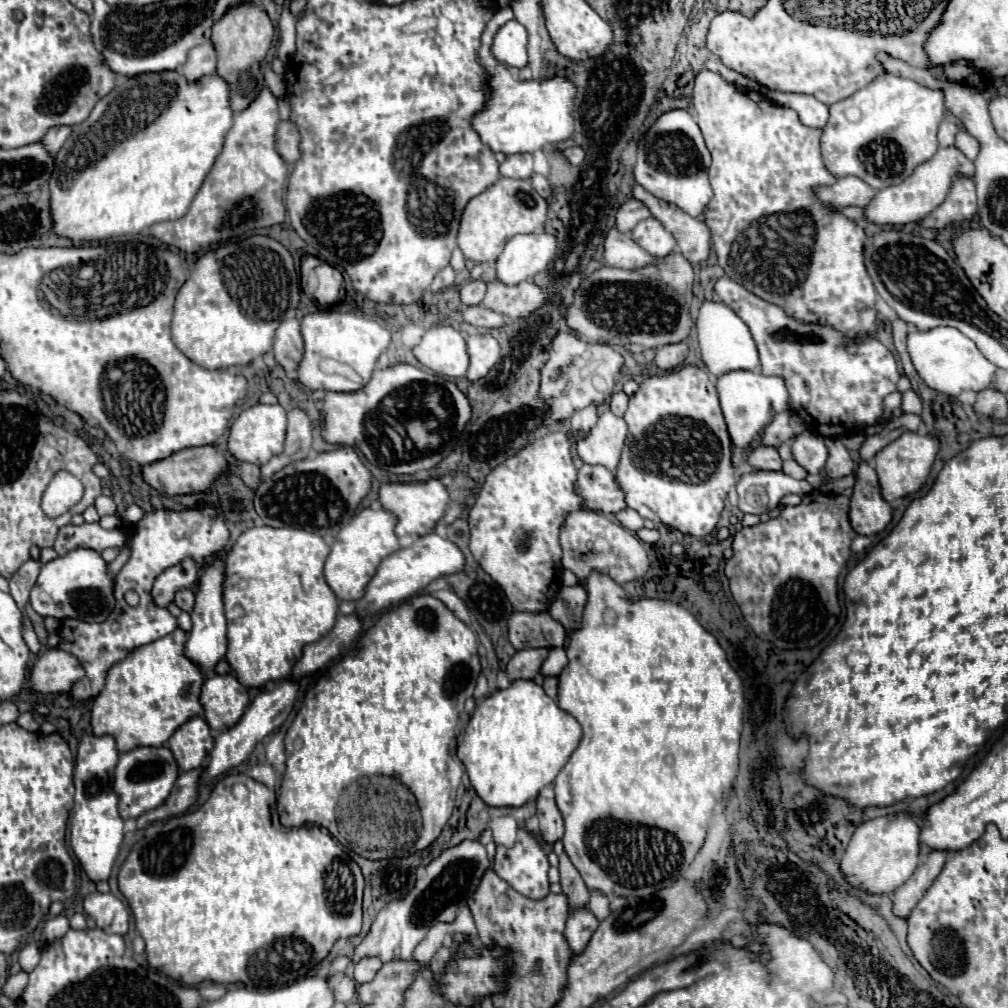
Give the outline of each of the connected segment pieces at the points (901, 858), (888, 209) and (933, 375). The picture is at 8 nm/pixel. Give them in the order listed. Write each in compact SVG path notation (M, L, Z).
M890 814L868 820L856 828L846 854L840 862L840 870L846 882L866 894L890 894L904 884L920 864L920 826L906 814Z
M954 146L940 148L928 162L920 164L912 172L912 176L908 176L904 182L900 182L892 188L880 190L872 198L872 204L864 206L864 220L870 222L870 224L878 224L878 226L902 226L902 224L908 224L908 222L918 222L920 218L930 214L938 204L944 202L944 198L948 194L948 188L950 188L950 182L952 182L956 172L962 172L962 174L972 178L972 174L974 174L972 160L968 160Z
M932 328L928 332L912 330L908 334L908 352L920 378L936 392L958 396L964 390L982 392L990 388L996 378L996 366L978 350L978 346L956 328Z

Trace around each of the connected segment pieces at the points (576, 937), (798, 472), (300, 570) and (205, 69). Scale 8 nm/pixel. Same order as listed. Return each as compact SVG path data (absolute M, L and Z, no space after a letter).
M580 908L568 916L568 922L564 928L564 938L568 940L572 956L576 956L576 952L580 952L580 948L584 948L584 944L588 944L588 940L592 938L592 932L596 932L596 928L598 928L598 920L594 918L594 914L588 908Z
M786 460L784 466L782 466L782 472L788 474L788 476L792 476L792 478L796 478L796 480L806 478L806 472L804 472L804 470L794 462L794 460Z
M250 528L246 530L224 560L224 608L228 620L228 652L226 662L234 670L236 680L248 688L260 688L270 680L288 678L292 666L302 656L302 648L326 636L338 614L338 598L324 580L322 568L330 548L326 542L302 528Z
M200 44L190 50L188 62L184 64L182 72L188 82L200 80L200 76L208 76L216 70L216 56L212 44Z

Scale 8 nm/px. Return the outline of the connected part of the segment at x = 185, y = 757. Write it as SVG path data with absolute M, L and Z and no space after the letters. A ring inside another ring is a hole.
M192 718L184 722L168 740L168 748L172 750L178 768L188 772L196 770L204 764L210 748L214 742L210 742L210 728L204 718Z

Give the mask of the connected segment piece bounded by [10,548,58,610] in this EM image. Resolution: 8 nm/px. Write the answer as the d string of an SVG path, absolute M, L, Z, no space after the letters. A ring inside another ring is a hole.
M42 548L40 550L40 558L30 558L26 560L10 578L10 596L16 600L18 608L24 610L24 606L28 604L28 594L32 590L32 586L36 584L36 578L40 574L40 568L44 564L48 564L48 560L54 560L58 554L54 552L54 548Z

